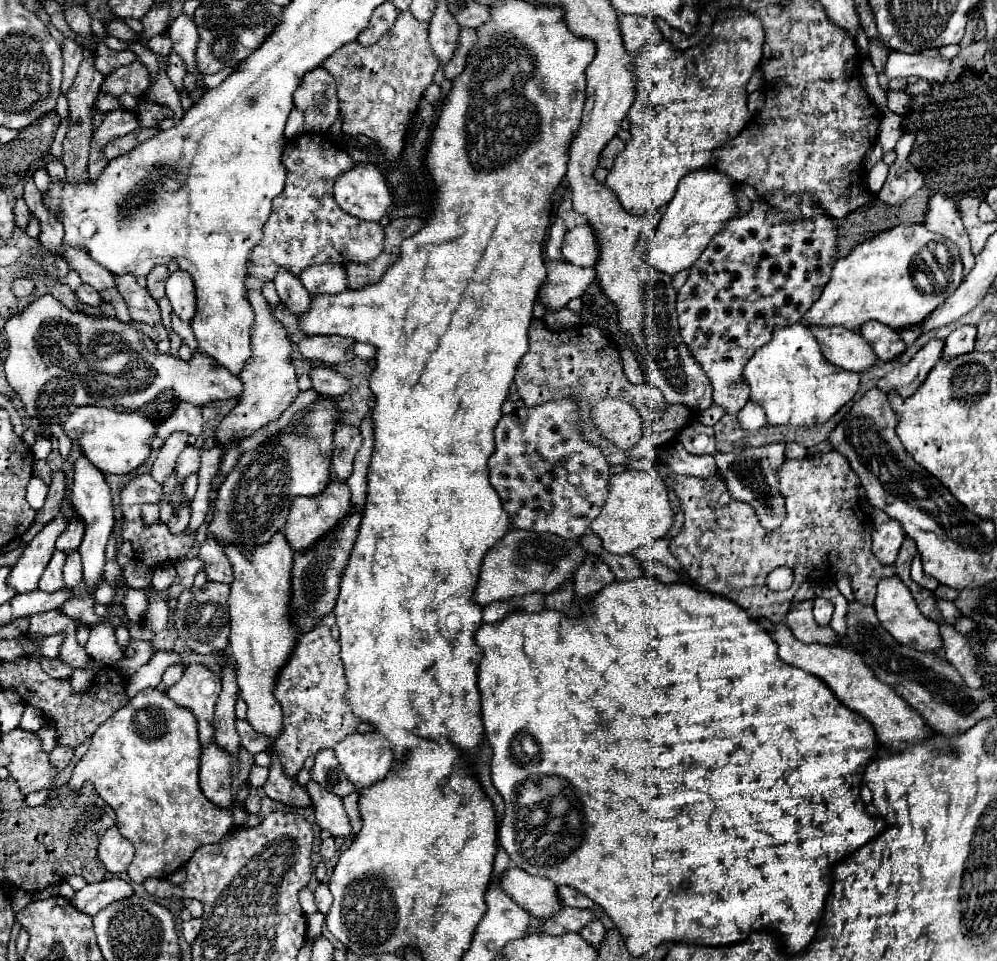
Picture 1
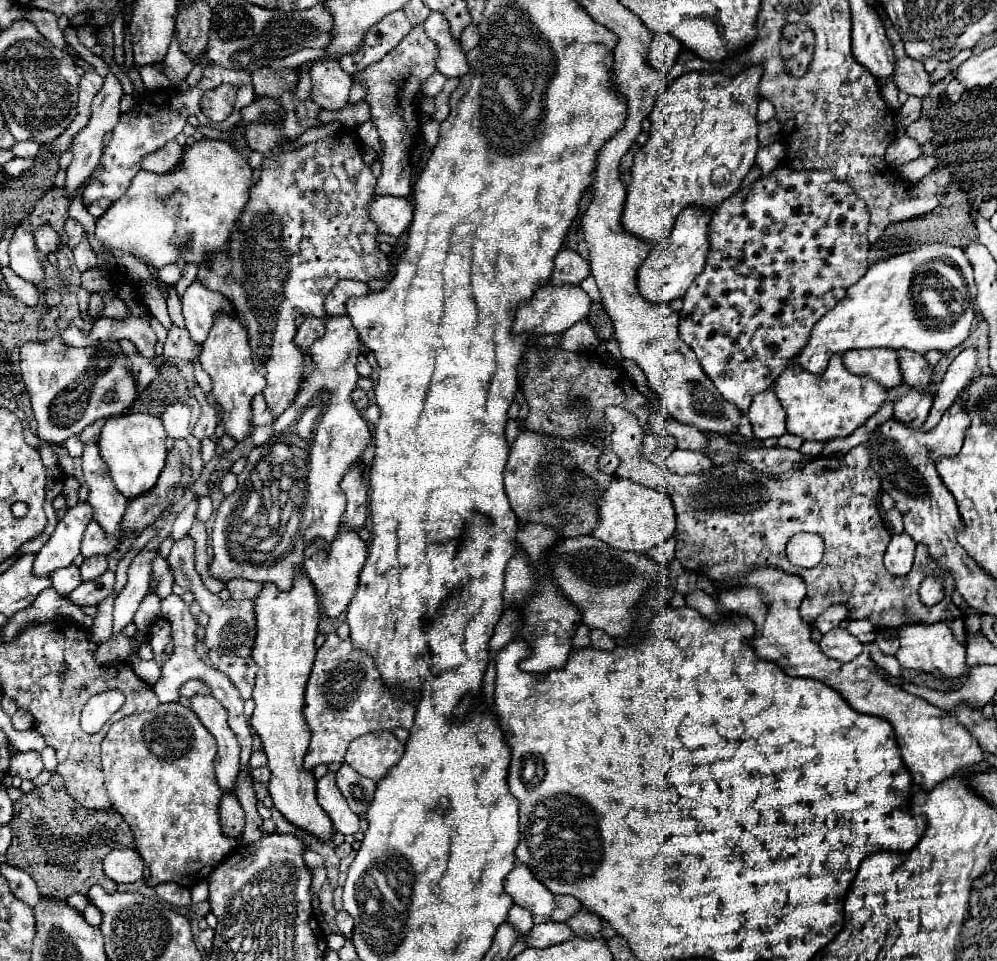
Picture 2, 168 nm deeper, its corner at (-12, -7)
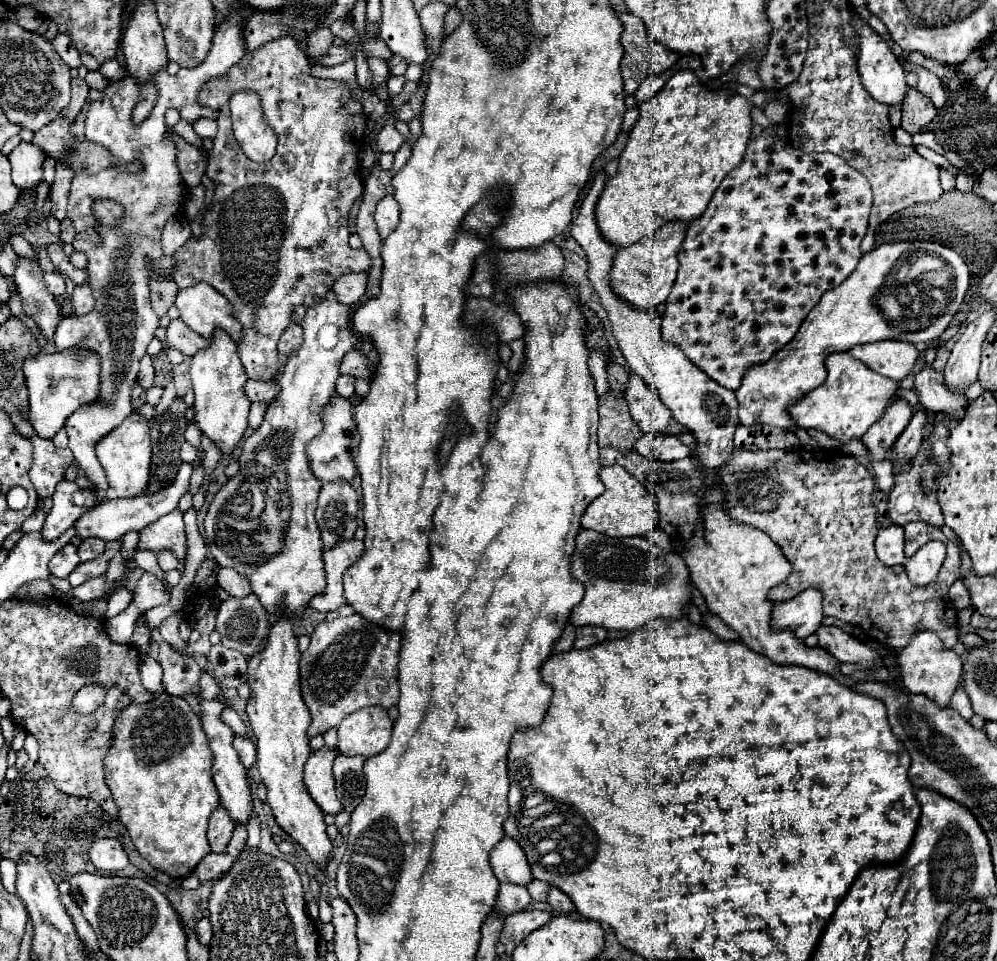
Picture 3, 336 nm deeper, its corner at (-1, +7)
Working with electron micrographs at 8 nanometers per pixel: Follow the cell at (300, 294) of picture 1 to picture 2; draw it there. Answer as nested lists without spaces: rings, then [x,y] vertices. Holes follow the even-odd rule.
[[[304,316],[298,332],[296,332],[296,344],[302,350],[308,350],[316,338],[320,338],[324,334],[324,318],[316,318],[316,316]]]

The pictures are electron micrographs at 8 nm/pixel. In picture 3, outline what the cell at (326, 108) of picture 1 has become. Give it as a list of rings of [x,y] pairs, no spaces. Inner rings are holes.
[[[317,28],[315,32],[309,34],[309,42],[307,42],[309,54],[311,54],[313,58],[323,56],[323,54],[329,50],[329,46],[333,44],[333,38],[335,38],[335,36],[331,34],[329,28]]]

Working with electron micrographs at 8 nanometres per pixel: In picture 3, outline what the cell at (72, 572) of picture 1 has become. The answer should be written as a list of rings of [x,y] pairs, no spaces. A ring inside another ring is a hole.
[[[85,538],[85,540],[81,542],[81,546],[79,546],[79,558],[81,558],[83,562],[93,560],[93,558],[101,556],[103,552],[105,552],[105,542],[99,540],[99,538]]]

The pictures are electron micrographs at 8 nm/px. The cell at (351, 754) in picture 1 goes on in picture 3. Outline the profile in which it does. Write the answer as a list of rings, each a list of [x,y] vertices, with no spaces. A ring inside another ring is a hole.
[[[367,706],[351,712],[339,724],[337,750],[345,756],[371,758],[389,746],[393,722],[381,706]]]

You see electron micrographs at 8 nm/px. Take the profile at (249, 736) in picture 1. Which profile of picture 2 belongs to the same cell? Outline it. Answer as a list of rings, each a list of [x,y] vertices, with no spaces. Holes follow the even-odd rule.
[[[210,652],[208,658],[218,670],[222,670],[226,676],[230,676],[230,680],[234,680],[234,686],[240,690],[240,696],[244,700],[252,698],[254,676],[256,676],[256,666],[252,658],[226,656],[218,652]]]

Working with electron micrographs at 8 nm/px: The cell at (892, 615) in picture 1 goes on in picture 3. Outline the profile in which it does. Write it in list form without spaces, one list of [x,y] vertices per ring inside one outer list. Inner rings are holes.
[[[917,632],[911,636],[911,644],[899,652],[897,660],[903,674],[903,684],[911,694],[923,694],[939,708],[949,708],[951,696],[955,694],[961,678],[961,658],[953,650],[945,650],[933,632]]]

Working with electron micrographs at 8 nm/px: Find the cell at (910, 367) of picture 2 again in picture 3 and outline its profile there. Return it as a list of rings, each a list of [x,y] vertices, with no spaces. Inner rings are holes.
[[[923,368],[915,374],[915,392],[919,394],[921,406],[929,412],[943,412],[953,420],[961,420],[969,406],[969,400],[961,392],[951,392],[945,386],[943,374],[933,368]]]

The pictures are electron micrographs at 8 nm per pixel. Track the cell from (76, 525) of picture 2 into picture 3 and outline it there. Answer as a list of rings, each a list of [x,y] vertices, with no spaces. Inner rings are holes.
[[[61,480],[53,494],[53,508],[47,514],[45,526],[41,530],[43,538],[59,538],[67,528],[71,528],[77,522],[77,518],[81,518],[81,514],[85,514],[89,508],[97,504],[99,500],[89,490],[81,490],[75,482]]]

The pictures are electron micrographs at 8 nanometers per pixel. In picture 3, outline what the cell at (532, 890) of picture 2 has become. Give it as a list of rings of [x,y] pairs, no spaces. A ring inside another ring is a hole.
[[[503,836],[503,840],[491,850],[489,860],[499,882],[529,884],[533,880],[531,870],[527,868],[527,858],[523,856],[521,846],[511,836]]]

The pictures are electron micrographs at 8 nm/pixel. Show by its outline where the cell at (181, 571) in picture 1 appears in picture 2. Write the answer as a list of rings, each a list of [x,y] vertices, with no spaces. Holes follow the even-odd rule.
[[[334,316],[334,318],[328,318],[326,322],[326,332],[322,338],[318,338],[318,342],[314,342],[314,346],[310,348],[310,356],[314,360],[314,372],[310,378],[304,380],[302,384],[302,394],[294,400],[294,406],[290,406],[284,414],[280,414],[272,428],[274,428],[274,434],[272,434],[272,440],[266,442],[264,446],[256,446],[250,454],[248,454],[248,466],[244,468],[244,472],[238,476],[238,488],[234,494],[230,494],[228,498],[224,498],[224,502],[220,504],[218,512],[216,512],[216,522],[214,522],[214,530],[212,530],[212,548],[214,548],[214,558],[208,566],[208,574],[220,582],[228,582],[232,578],[246,578],[246,580],[254,580],[254,582],[274,582],[278,588],[282,590],[290,590],[292,586],[292,578],[294,578],[294,568],[302,568],[302,562],[304,562],[304,546],[306,542],[310,542],[312,538],[324,538],[326,540],[326,546],[336,538],[338,534],[338,528],[340,528],[340,518],[346,510],[346,496],[342,494],[342,488],[340,488],[340,482],[346,474],[346,470],[350,468],[352,462],[356,462],[362,452],[366,450],[368,442],[370,442],[370,430],[368,430],[368,424],[366,420],[360,416],[360,412],[356,410],[356,406],[350,402],[350,392],[356,388],[356,380],[358,380],[358,372],[356,372],[356,360],[358,360],[358,354],[360,354],[360,338],[358,338],[358,332],[356,328],[352,326],[350,318],[348,316]]]

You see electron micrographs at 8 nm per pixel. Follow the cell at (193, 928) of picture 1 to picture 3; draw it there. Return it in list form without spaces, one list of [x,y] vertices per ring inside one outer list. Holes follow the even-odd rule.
[[[201,918],[197,924],[195,924],[195,932],[197,932],[197,938],[201,944],[209,944],[211,942],[211,936],[213,936],[213,930],[211,930],[211,922],[207,918]]]

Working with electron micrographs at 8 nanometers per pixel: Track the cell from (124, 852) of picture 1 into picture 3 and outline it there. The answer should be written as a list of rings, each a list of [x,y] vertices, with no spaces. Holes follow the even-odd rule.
[[[95,840],[89,848],[89,858],[97,870],[117,872],[129,864],[129,858],[123,846],[117,840]]]

